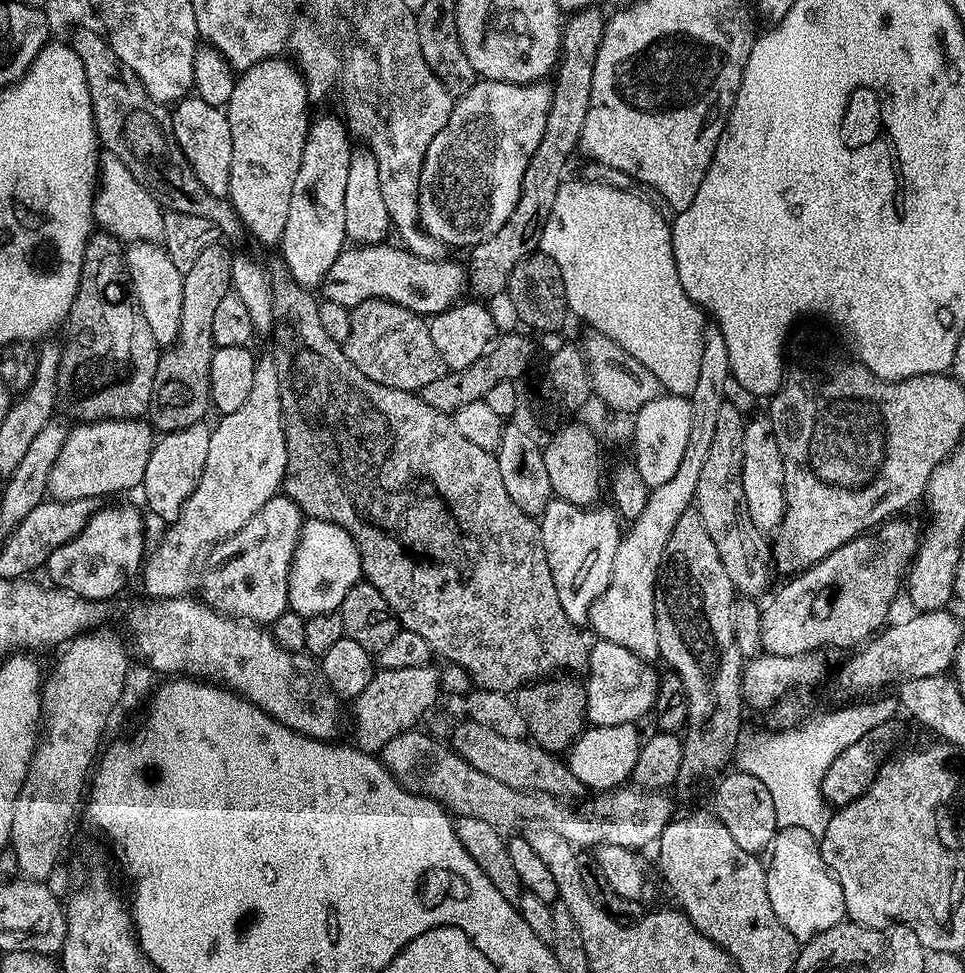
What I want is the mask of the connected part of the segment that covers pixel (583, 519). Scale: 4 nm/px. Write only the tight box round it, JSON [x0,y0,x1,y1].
[538,498,622,626]

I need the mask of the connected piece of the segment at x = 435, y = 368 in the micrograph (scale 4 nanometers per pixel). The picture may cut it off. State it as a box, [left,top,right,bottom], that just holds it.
[342,298,446,393]

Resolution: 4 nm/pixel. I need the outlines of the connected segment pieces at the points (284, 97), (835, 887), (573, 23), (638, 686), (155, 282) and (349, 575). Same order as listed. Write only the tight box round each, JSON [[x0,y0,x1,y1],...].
[[226,58,310,242],[766,826,845,941],[466,7,606,297],[585,639,659,725],[124,242,184,346],[288,519,361,618]]

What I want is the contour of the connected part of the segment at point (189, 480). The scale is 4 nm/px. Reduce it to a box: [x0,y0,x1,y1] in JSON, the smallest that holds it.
[142,422,212,525]

